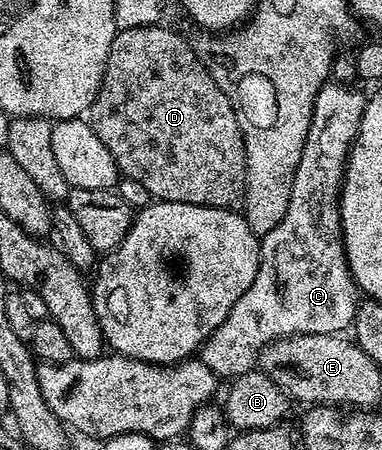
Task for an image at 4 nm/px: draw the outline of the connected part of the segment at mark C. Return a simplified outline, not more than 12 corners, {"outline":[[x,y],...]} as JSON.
{"outline":[[366,96],[313,106],[287,213],[255,281],[206,337],[218,377],[287,335],[357,315],[341,184]]}

